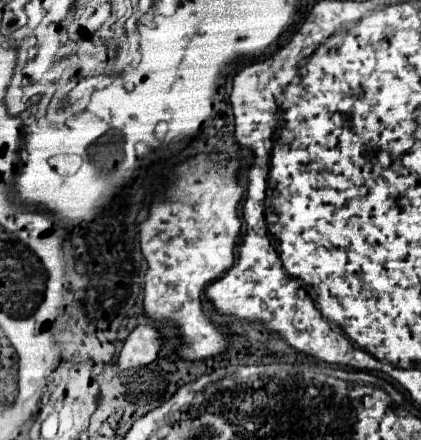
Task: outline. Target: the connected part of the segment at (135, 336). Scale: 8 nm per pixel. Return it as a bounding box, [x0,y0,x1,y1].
[115,325,161,369]

